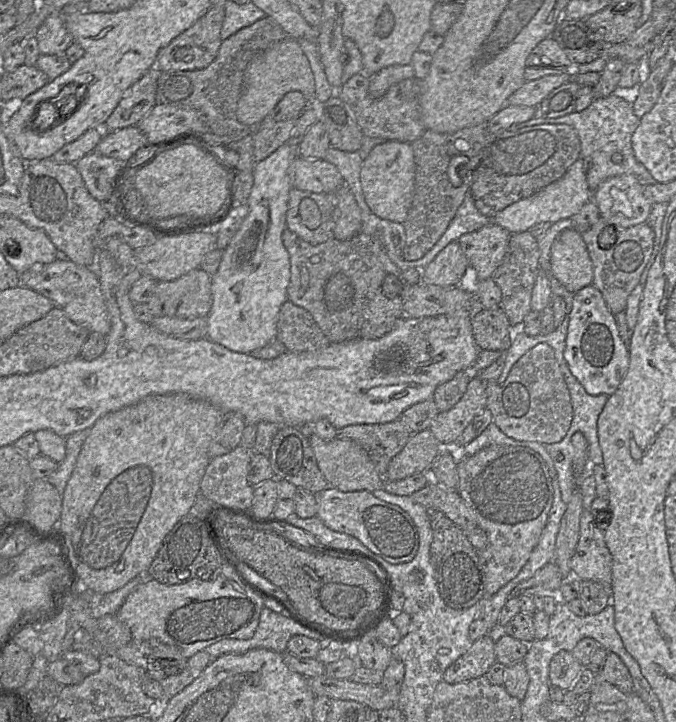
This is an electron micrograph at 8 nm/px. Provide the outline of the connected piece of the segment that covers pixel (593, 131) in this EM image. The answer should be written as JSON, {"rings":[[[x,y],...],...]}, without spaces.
{"rings":[[[616,95],[594,99],[592,104],[579,112],[572,112],[558,118],[533,117],[525,122],[511,125],[508,131],[540,125],[540,124],[566,124],[573,127],[580,139],[580,157],[587,164],[587,184],[591,192],[608,178],[629,174],[634,175],[644,186],[654,184],[649,171],[635,158],[632,149],[632,135],[638,127],[640,118],[634,114],[632,103]]]}

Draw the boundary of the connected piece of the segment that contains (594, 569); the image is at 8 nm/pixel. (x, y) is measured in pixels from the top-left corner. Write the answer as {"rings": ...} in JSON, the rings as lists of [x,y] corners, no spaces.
{"rings":[[[584,510],[580,517],[579,540],[571,559],[572,577],[593,580],[611,586],[612,556],[605,542],[605,531],[595,524],[593,512]]]}

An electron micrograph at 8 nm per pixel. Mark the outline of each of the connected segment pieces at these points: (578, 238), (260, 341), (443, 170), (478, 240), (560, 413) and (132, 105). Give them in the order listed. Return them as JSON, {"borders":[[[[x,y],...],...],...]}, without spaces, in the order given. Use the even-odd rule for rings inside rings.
{"borders":[[[[573,228],[554,240],[550,255],[551,274],[575,294],[593,281],[593,265],[581,233]]],[[[288,142],[264,160],[255,163],[252,169],[253,186],[247,199],[249,213],[223,249],[218,270],[211,277],[212,305],[207,315],[207,338],[233,352],[249,354],[277,340],[278,314],[281,306],[288,300],[287,288],[290,281],[289,254],[282,242],[289,192],[292,188],[288,170],[297,155],[297,146]]],[[[476,125],[454,133],[426,130],[421,137],[411,143],[415,164],[415,183],[412,202],[403,222],[405,243],[402,254],[406,261],[421,259],[448,228],[471,188],[472,175],[483,158],[489,136],[492,135],[488,133],[486,125]],[[458,155],[466,156],[468,163],[465,163],[460,170],[462,184],[460,187],[453,187],[448,179],[448,167],[451,158]]],[[[490,222],[457,240],[473,269],[473,281],[492,276],[506,253],[511,235],[506,229]]],[[[546,343],[528,350],[513,365],[504,383],[487,382],[486,395],[486,409],[492,414],[492,422],[514,440],[557,443],[570,428],[573,419],[570,394],[554,351]]],[[[153,66],[120,100],[103,126],[104,132],[137,125],[156,105],[158,79],[162,71]]]]}

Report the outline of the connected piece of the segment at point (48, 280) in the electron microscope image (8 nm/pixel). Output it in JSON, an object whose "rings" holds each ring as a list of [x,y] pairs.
{"rings":[[[59,258],[49,264],[34,265],[19,275],[19,283],[48,298],[54,307],[62,309],[71,321],[90,332],[108,335],[111,322],[101,292],[100,283],[92,267],[75,264],[67,258]]]}

